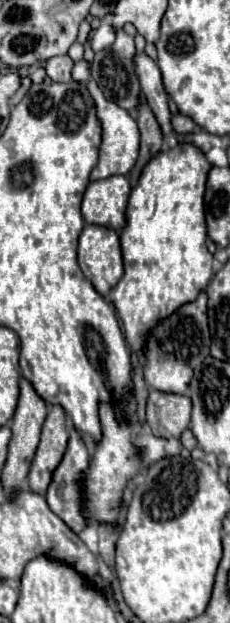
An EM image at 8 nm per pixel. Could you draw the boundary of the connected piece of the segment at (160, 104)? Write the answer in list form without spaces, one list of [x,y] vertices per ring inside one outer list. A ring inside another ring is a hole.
[[[136,53],[134,55],[134,71],[138,73],[138,81],[142,85],[142,93],[148,99],[148,105],[152,107],[164,137],[168,133],[172,133],[172,125],[170,125],[170,109],[168,109],[168,97],[164,91],[164,83],[162,83],[162,73],[158,69],[158,65],[146,55],[146,53]]]

